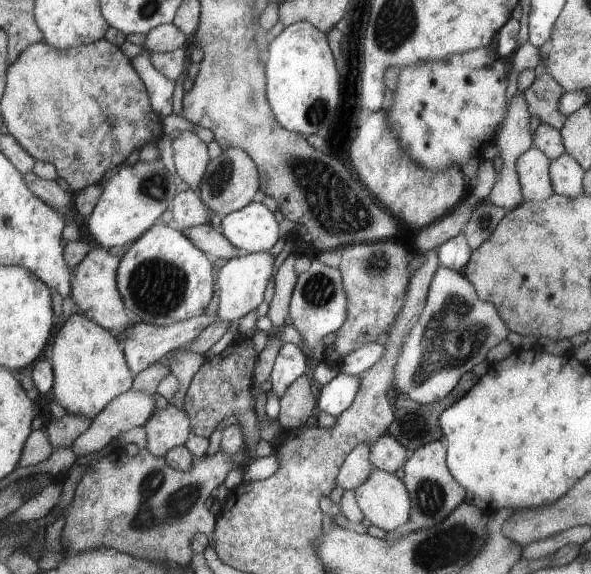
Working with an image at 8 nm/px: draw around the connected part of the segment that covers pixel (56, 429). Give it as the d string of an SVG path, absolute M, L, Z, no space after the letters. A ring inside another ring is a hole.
M66 413L61 419L54 419L47 425L49 441L54 450L59 447L70 447L81 433L85 433L91 420L81 414Z

